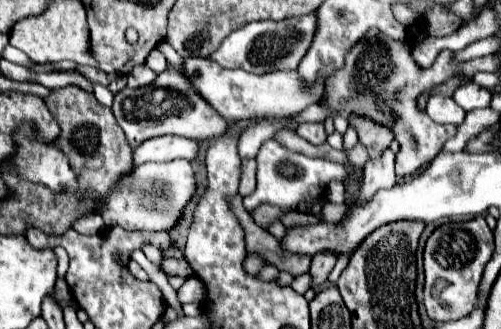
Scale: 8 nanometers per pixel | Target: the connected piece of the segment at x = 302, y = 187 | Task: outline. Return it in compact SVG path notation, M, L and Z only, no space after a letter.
M266 141L262 143L256 163L256 191L248 197L244 197L244 209L248 213L252 213L256 207L268 203L268 205L278 205L278 207L298 207L298 203L304 201L318 201L324 199L326 195L326 187L330 181L340 181L340 183L348 183L348 181L356 181L358 173L364 171L364 165L370 161L368 149L362 143L356 143L352 149L346 151L348 161L346 163L332 163L326 159L312 159L306 157L302 153L294 153L288 151L286 147L282 147L276 141Z

